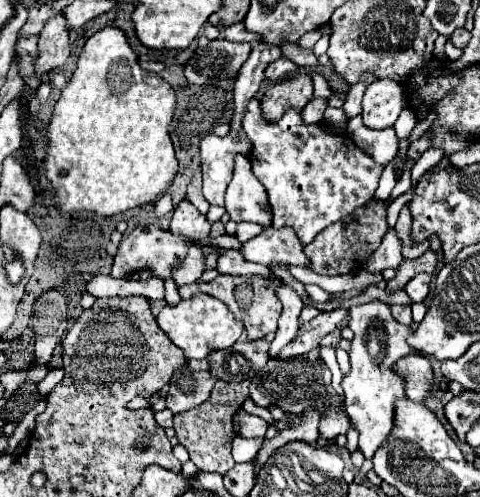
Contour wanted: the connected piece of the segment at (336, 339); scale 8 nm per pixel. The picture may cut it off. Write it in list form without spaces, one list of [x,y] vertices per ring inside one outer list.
[[[344,319],[332,333],[328,333],[322,341],[320,341],[320,345],[322,347],[332,347],[332,349],[338,349],[338,343],[340,343],[340,339],[342,339],[342,335],[340,335],[340,331],[344,329],[348,325],[348,319]]]

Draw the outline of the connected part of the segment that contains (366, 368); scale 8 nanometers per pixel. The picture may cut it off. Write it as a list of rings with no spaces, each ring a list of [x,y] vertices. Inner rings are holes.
[[[374,301],[368,305],[358,305],[350,309],[350,325],[354,331],[352,349],[350,349],[350,375],[344,377],[344,411],[358,431],[358,451],[366,459],[372,459],[378,445],[388,437],[390,429],[394,427],[394,401],[404,397],[404,381],[392,373],[394,361],[412,353],[410,345],[406,343],[408,335],[412,333],[410,327],[400,325],[392,315],[390,307],[382,301]]]

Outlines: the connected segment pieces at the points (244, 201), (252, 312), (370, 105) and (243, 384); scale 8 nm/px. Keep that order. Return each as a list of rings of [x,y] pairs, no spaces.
[[[238,157],[234,165],[234,177],[226,191],[226,211],[232,221],[258,223],[264,229],[272,225],[272,209],[268,205],[264,185],[254,177],[250,161]]]
[[[218,275],[214,281],[204,283],[204,281],[196,281],[190,285],[182,285],[178,289],[182,299],[190,299],[196,293],[206,293],[212,295],[216,299],[220,299],[224,305],[228,305],[228,309],[234,313],[234,317],[238,317],[238,321],[244,323],[248,337],[250,339],[262,339],[268,333],[274,333],[278,327],[278,317],[282,313],[282,305],[276,297],[276,287],[280,285],[280,279],[274,281],[262,281],[260,277],[232,277],[232,275]]]
[[[378,79],[368,85],[362,99],[362,121],[370,129],[392,127],[400,111],[408,105],[402,85],[392,79]]]
[[[218,379],[208,401],[204,401],[196,409],[174,415],[176,437],[178,437],[180,445],[186,447],[186,451],[190,453],[190,461],[200,471],[216,471],[216,473],[224,475],[228,469],[234,467],[234,459],[230,453],[232,439],[236,437],[232,417],[242,407],[242,403],[250,397],[250,393],[248,393],[250,383],[252,383],[250,379],[244,379],[240,383],[226,383],[226,381]]]

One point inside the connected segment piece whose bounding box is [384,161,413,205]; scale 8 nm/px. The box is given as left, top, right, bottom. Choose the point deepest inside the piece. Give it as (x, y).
(403, 185)

